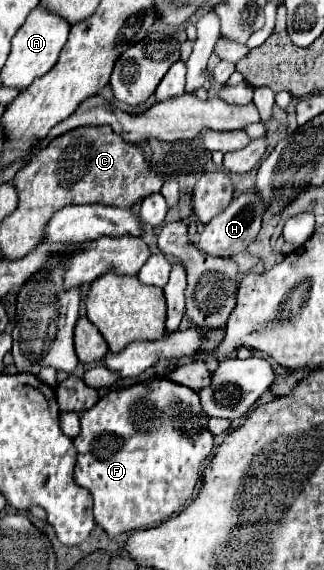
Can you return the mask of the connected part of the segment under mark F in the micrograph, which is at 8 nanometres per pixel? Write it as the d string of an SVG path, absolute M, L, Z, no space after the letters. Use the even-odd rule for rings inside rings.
M149 377L147 381L143 381L143 383L135 383L135 385L131 385L131 387L107 391L107 393L99 399L99 403L97 403L97 405L93 405L91 409L87 409L87 411L81 415L81 433L73 439L73 445L75 445L75 449L77 449L77 463L75 463L75 473L73 473L75 483L77 483L77 485L81 485L81 487L85 487L85 489L89 489L89 491L91 491L91 495L95 497L95 509L93 509L93 511L95 511L95 521L97 521L97 525L101 525L101 527L107 531L107 535L109 535L109 537L119 537L119 535L125 535L127 531L131 531L131 529L127 529L127 527L151 527L151 525L153 525L153 521L165 521L165 519L169 519L169 517L177 515L179 511L183 511L185 503L187 503L187 501L195 495L195 491L197 491L197 483L199 483L199 479L201 479L201 469L203 469L203 463L211 457L211 451L213 451L213 435L207 431L207 415L201 411L201 405L199 405L199 395L197 395L193 389L187 389L187 387L183 387L183 385L179 385L179 383L173 383L173 381L165 379L165 377ZM133 413L149 413L149 415L147 415L147 419L133 419Z

